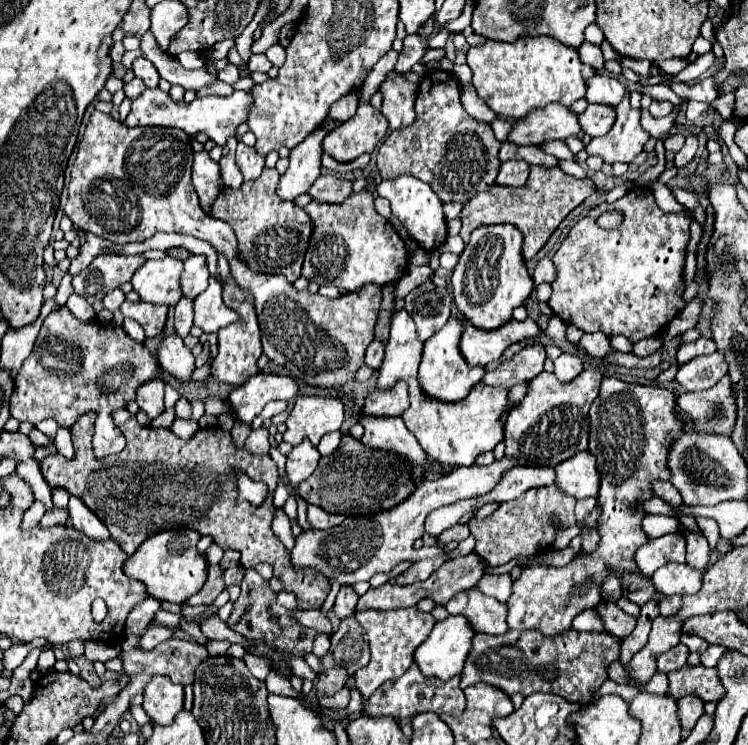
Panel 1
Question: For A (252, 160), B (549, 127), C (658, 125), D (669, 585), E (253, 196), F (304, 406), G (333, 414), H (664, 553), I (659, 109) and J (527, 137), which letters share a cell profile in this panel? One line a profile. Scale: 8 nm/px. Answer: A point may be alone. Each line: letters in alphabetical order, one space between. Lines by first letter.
A
B J
C
D
E
F G
H
I

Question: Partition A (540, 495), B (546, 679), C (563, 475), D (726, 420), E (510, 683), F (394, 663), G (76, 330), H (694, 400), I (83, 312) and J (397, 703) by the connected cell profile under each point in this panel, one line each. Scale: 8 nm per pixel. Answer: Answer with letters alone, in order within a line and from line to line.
A
B E
C
D H
F
G
I
J

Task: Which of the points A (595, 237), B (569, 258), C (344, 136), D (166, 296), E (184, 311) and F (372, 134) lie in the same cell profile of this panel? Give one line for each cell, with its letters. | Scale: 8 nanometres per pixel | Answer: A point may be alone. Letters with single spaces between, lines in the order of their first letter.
A B
C F
D
E

